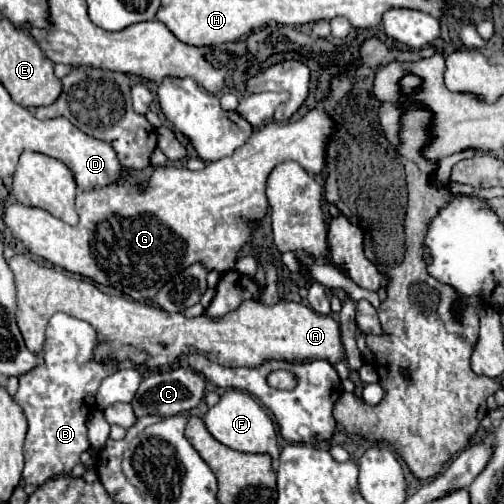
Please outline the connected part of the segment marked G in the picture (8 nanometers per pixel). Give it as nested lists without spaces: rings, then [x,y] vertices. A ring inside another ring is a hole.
[[[316,105],[294,123],[266,123],[246,141],[244,147],[236,149],[234,155],[212,161],[202,171],[164,165],[156,167],[152,177],[142,185],[110,183],[106,187],[80,191],[76,197],[76,211],[80,221],[74,227],[40,207],[28,207],[22,203],[12,203],[6,207],[4,225],[18,241],[22,241],[30,253],[44,257],[52,265],[82,277],[90,277],[96,283],[112,285],[134,301],[150,301],[172,277],[194,263],[202,263],[208,271],[216,269],[220,273],[234,269],[238,251],[250,241],[254,229],[268,213],[268,199],[264,191],[272,169],[284,161],[296,161],[310,175],[322,175],[326,169],[328,141],[334,137],[336,129],[338,123],[324,111],[324,107]]]

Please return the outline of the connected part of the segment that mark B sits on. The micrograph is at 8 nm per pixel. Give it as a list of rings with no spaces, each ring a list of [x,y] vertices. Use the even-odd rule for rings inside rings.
[[[56,313],[46,329],[46,343],[42,349],[44,365],[20,377],[20,387],[14,399],[28,421],[22,471],[26,483],[42,485],[60,473],[68,473],[80,461],[80,453],[90,447],[86,419],[96,409],[94,395],[100,381],[116,369],[114,361],[92,361],[96,345],[96,331],[86,321]]]

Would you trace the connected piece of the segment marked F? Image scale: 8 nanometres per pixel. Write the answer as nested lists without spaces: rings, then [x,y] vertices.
[[[237,389],[226,391],[220,397],[220,401],[208,411],[208,415],[204,417],[204,423],[208,431],[212,433],[212,437],[218,439],[222,445],[234,451],[242,451],[242,453],[266,453],[272,457],[274,467],[276,467],[281,450],[275,425],[264,408],[256,403],[250,394]]]

